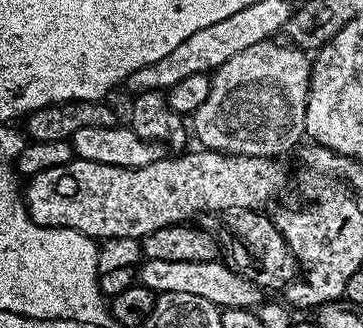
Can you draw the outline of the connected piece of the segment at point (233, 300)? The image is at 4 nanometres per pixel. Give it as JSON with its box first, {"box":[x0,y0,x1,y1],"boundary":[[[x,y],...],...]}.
{"box":[139,259,263,309],"boundary":[[[145,259],[142,262],[139,283],[157,295],[163,293],[192,293],[195,297],[203,297],[216,307],[257,309],[261,303],[263,289],[250,281],[249,276],[234,269],[228,262],[214,261],[155,261]]]}

